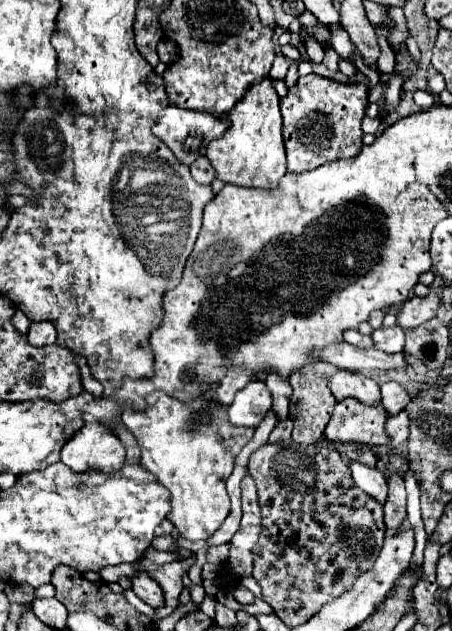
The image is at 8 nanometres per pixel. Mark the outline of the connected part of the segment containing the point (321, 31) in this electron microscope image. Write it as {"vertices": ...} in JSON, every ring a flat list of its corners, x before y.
{"vertices":[[317,24,317,26,301,26,299,36,301,36,303,42,305,42,309,36,313,36,323,48,329,48,329,46,331,46,331,32,329,32,327,26,321,26,321,24]]}

